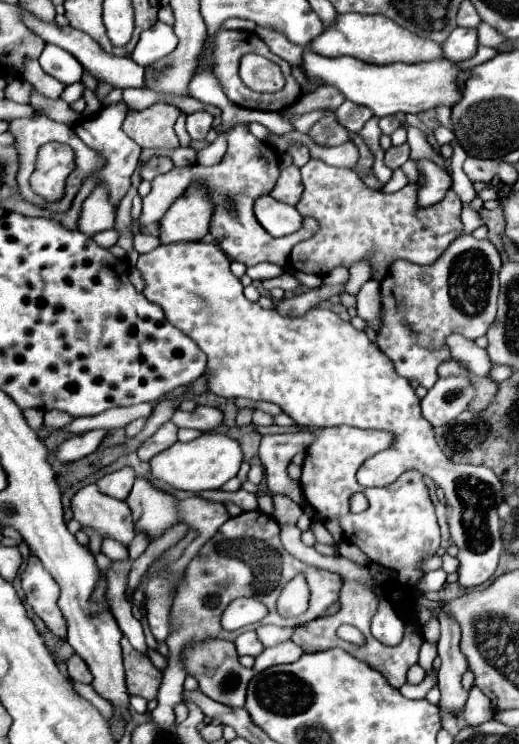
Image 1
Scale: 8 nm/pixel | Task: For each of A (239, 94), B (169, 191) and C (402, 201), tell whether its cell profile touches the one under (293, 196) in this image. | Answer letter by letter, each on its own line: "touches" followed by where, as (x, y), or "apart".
A: apart
B: touches (275, 182)
C: touches (302, 186)

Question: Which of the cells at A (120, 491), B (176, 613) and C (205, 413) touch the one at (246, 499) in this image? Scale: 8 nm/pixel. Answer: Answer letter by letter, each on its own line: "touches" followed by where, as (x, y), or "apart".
A: apart
B: touches (250, 510)
C: apart

